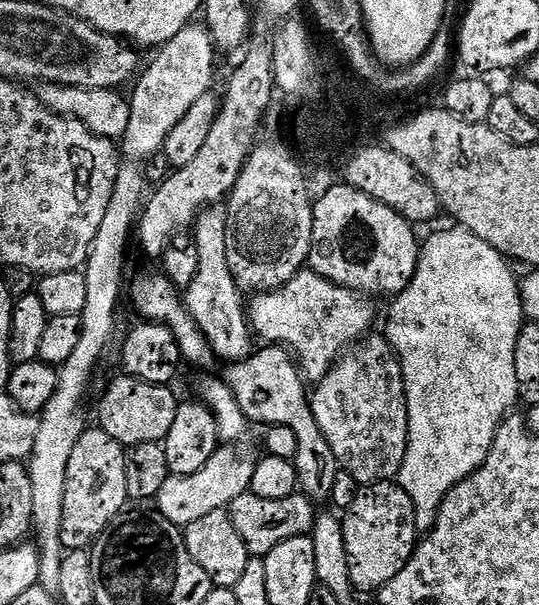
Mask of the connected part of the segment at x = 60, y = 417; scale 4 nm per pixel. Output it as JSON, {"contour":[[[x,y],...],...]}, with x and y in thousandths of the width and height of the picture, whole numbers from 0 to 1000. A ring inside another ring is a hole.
{"contour":[[[365,38],[351,40],[332,55],[304,73],[278,104],[276,111],[263,116],[252,132],[247,157],[241,155],[241,193],[236,217],[224,228],[224,278],[213,299],[213,312],[206,326],[206,339],[199,339],[199,352],[191,352],[191,372],[184,375],[184,385],[165,413],[165,426],[158,430],[154,443],[161,464],[161,504],[150,519],[154,550],[147,557],[147,570],[134,580],[132,590],[124,590],[121,600],[111,602],[106,621],[106,641],[102,656],[87,663],[82,679],[74,681],[76,709],[72,722],[65,726],[65,742],[52,760],[54,787],[58,788],[58,841],[61,843],[61,871],[65,884],[69,878],[67,902],[76,914],[76,955],[74,969],[104,974],[109,967],[109,940],[117,922],[113,902],[113,869],[117,868],[117,815],[124,802],[124,762],[132,762],[132,749],[139,742],[139,729],[161,711],[161,699],[150,694],[150,671],[158,666],[158,651],[165,646],[165,631],[187,600],[187,585],[210,554],[210,539],[217,527],[217,499],[224,494],[224,464],[232,455],[232,418],[239,412],[239,387],[250,382],[265,344],[273,334],[273,317],[278,314],[276,302],[269,298],[269,266],[276,264],[289,251],[304,245],[306,233],[332,200],[347,190],[347,183],[358,177],[375,157],[393,149],[395,127],[399,124],[399,91],[403,79],[382,43]]]}

